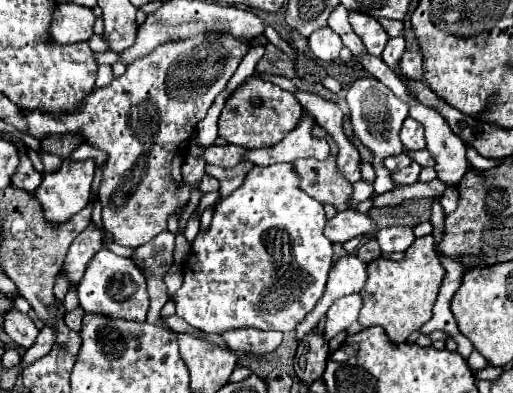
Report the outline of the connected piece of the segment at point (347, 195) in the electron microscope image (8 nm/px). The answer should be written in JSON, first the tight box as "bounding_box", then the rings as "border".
{"bounding_box":[292,123,352,211],"border":[[[318,123],[314,125],[314,135],[328,139],[332,147],[332,155],[328,159],[318,161],[318,159],[298,159],[292,163],[296,167],[296,173],[300,175],[300,189],[312,199],[316,199],[322,205],[332,205],[336,211],[344,211],[350,207],[352,199],[352,183],[344,179],[344,175],[338,173],[336,167],[336,157],[338,157],[338,147],[334,139],[324,131]]]}

